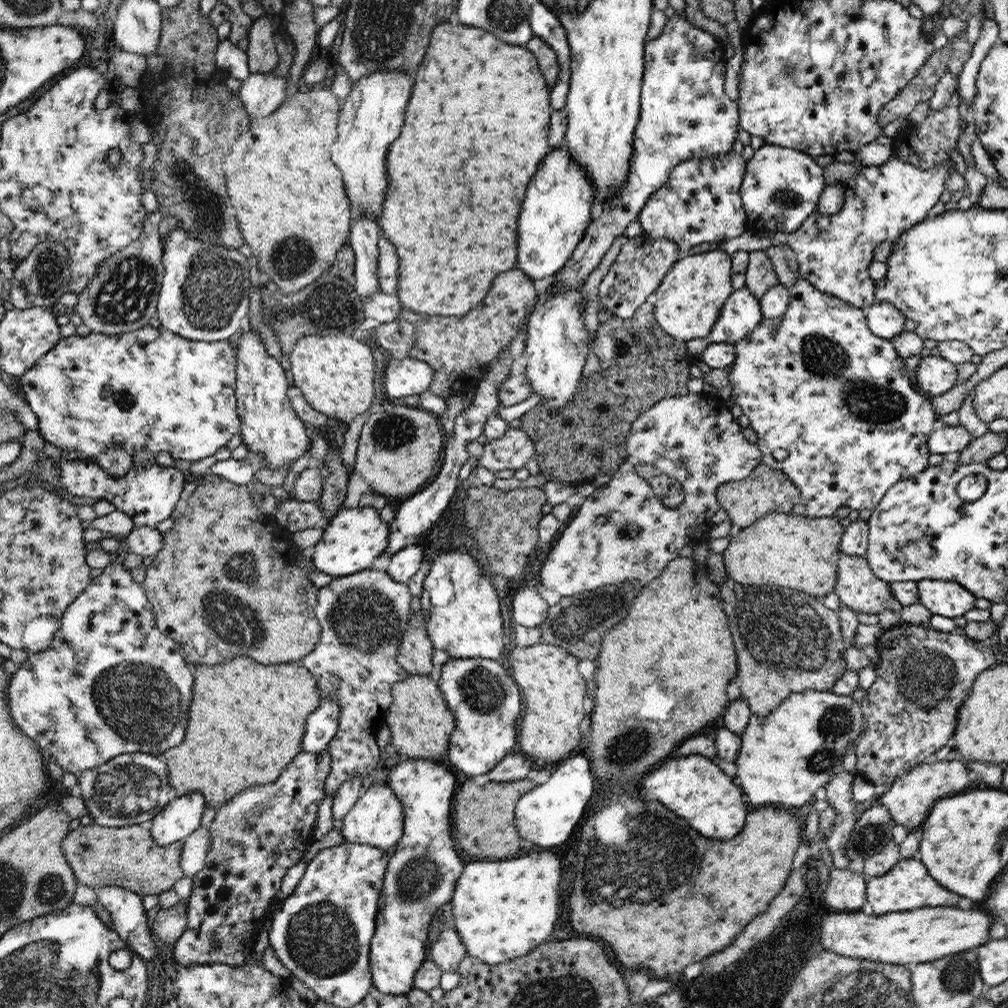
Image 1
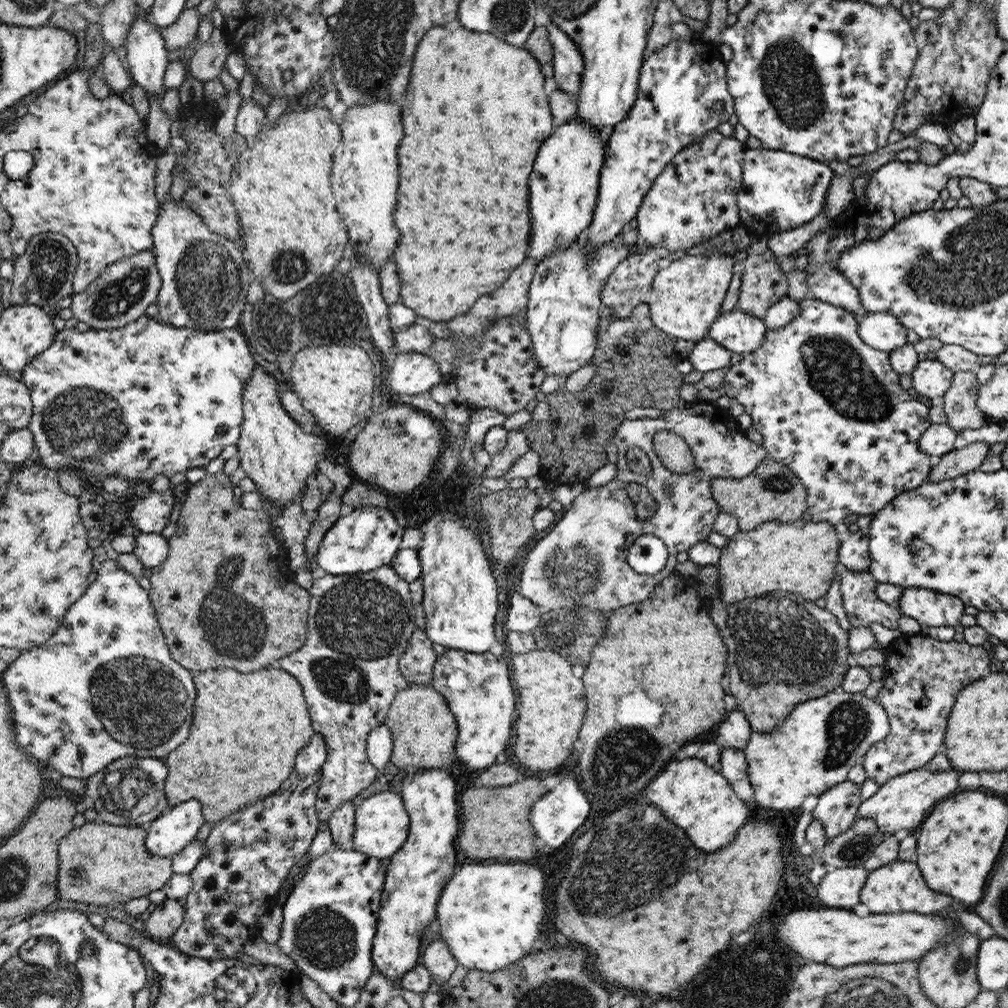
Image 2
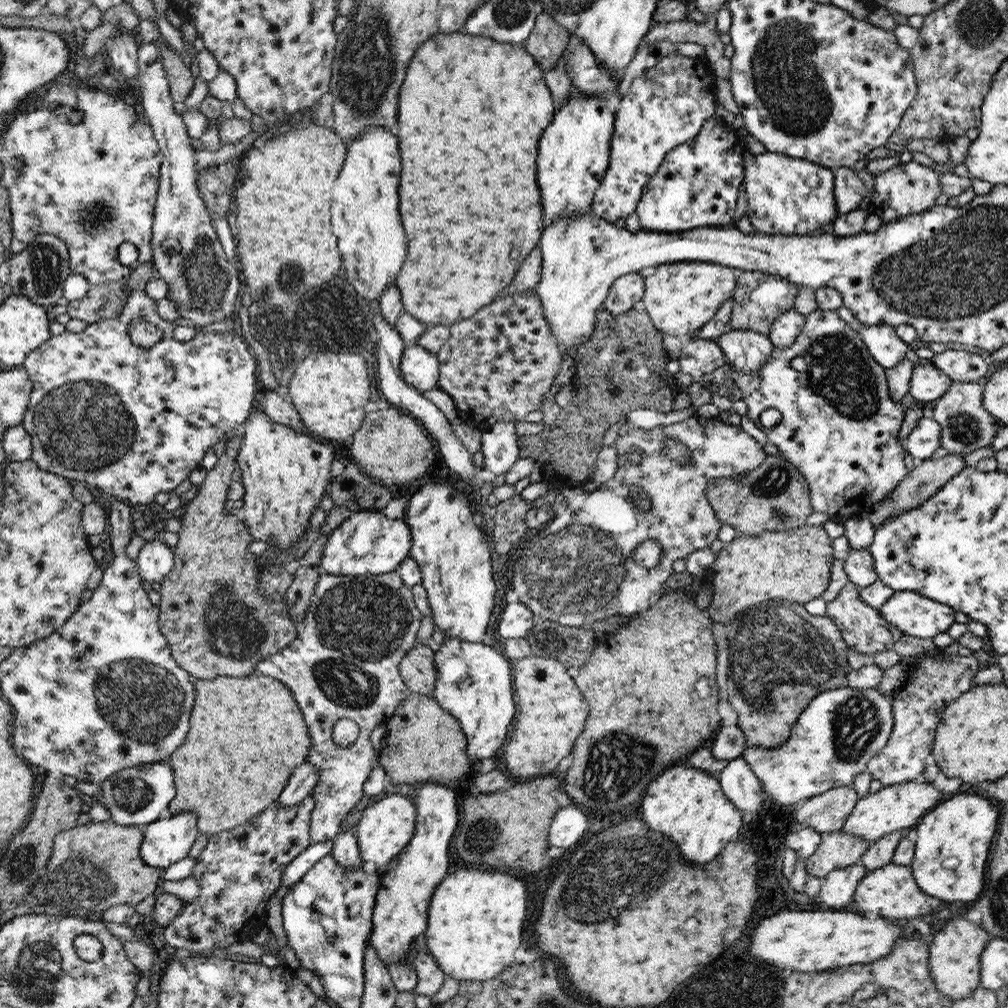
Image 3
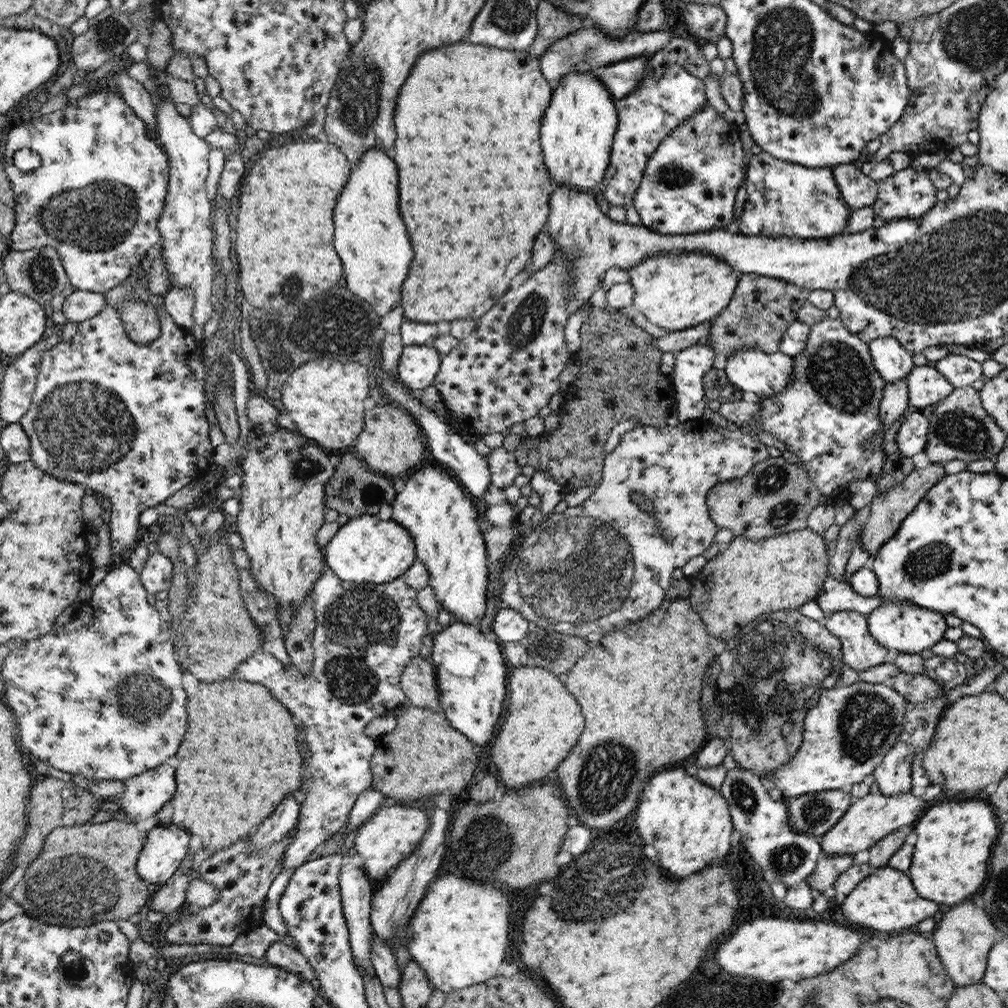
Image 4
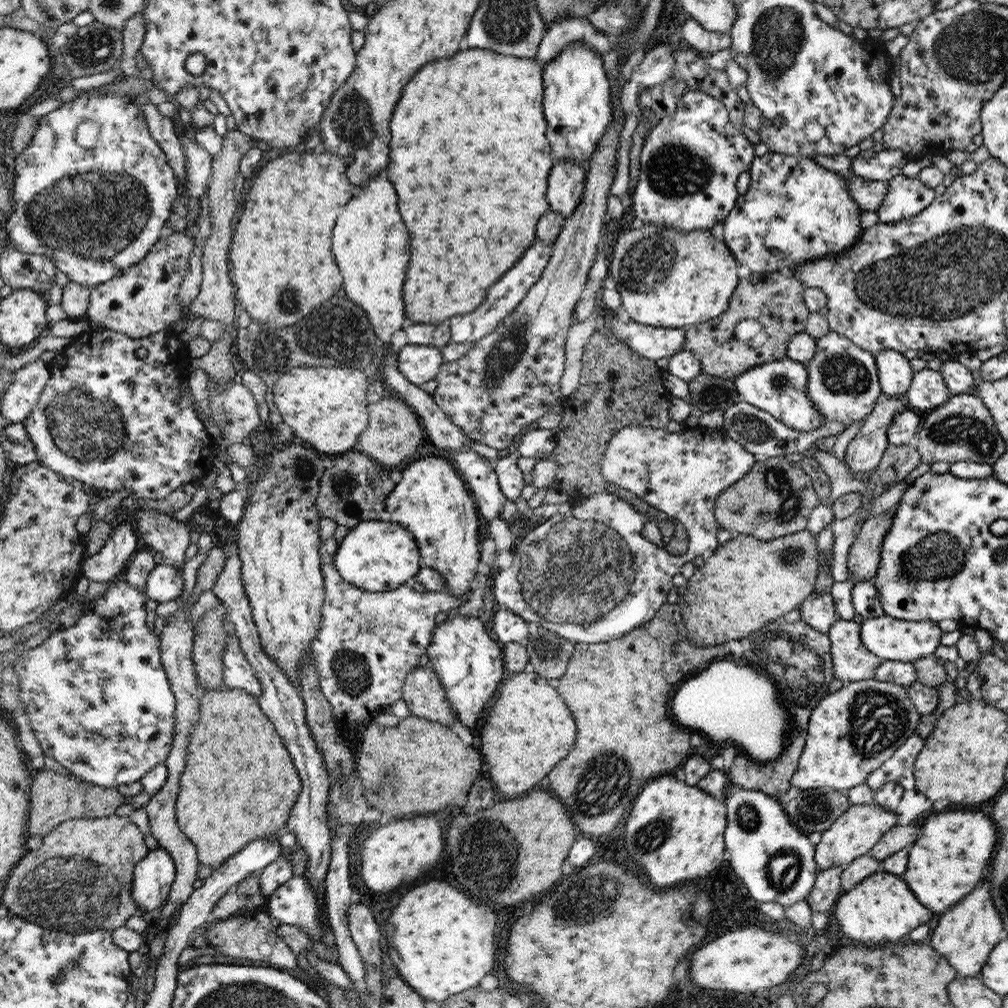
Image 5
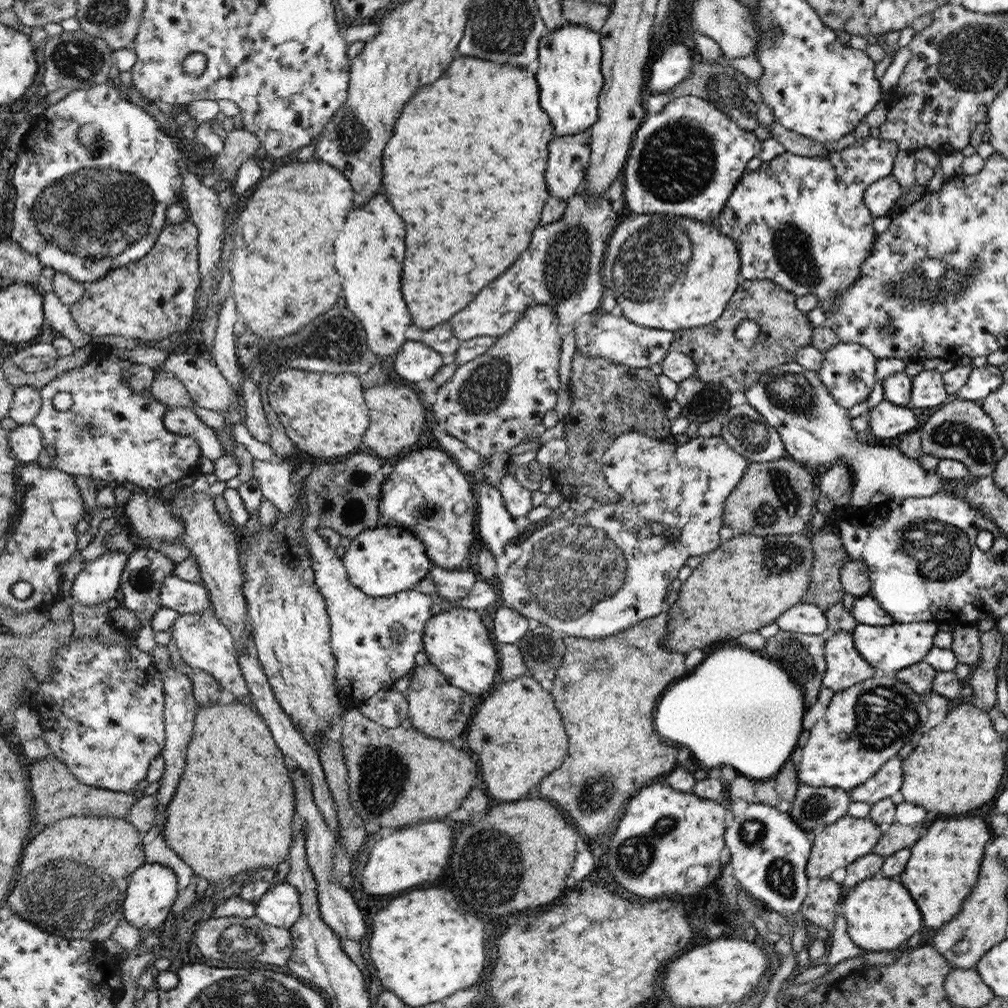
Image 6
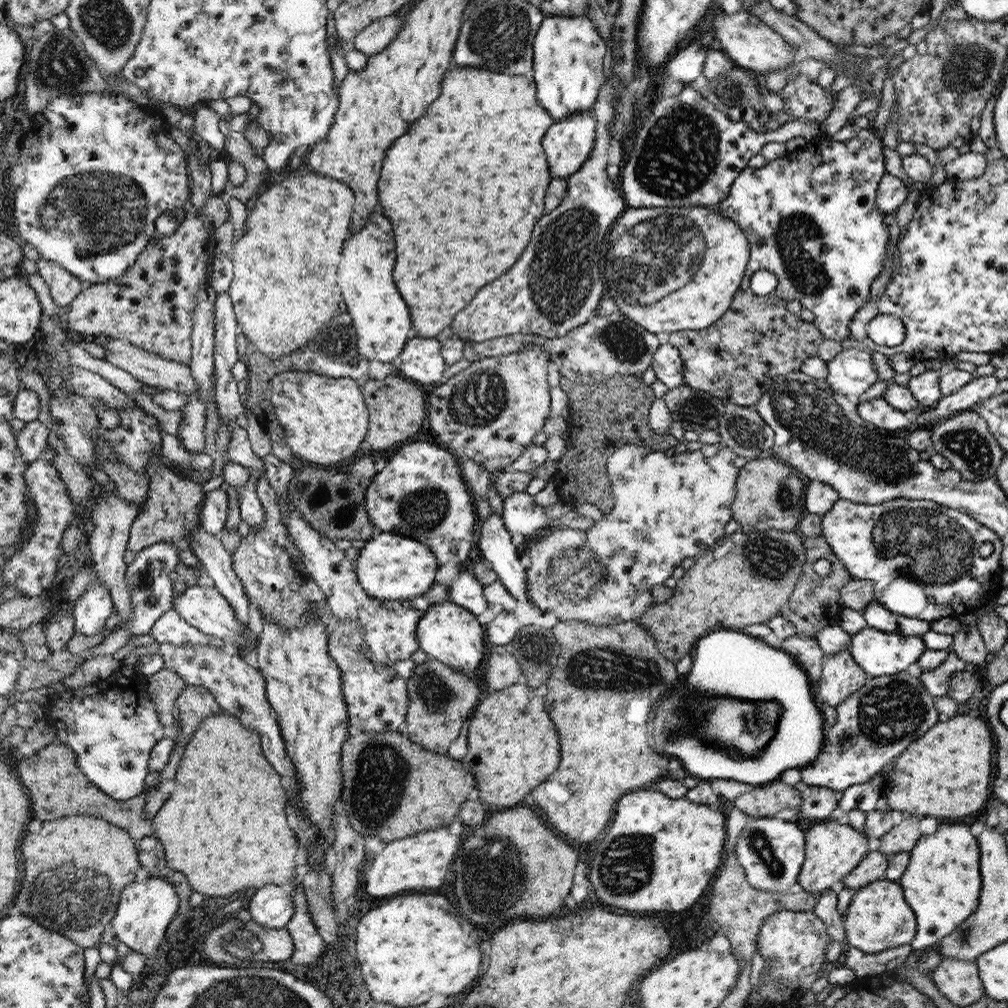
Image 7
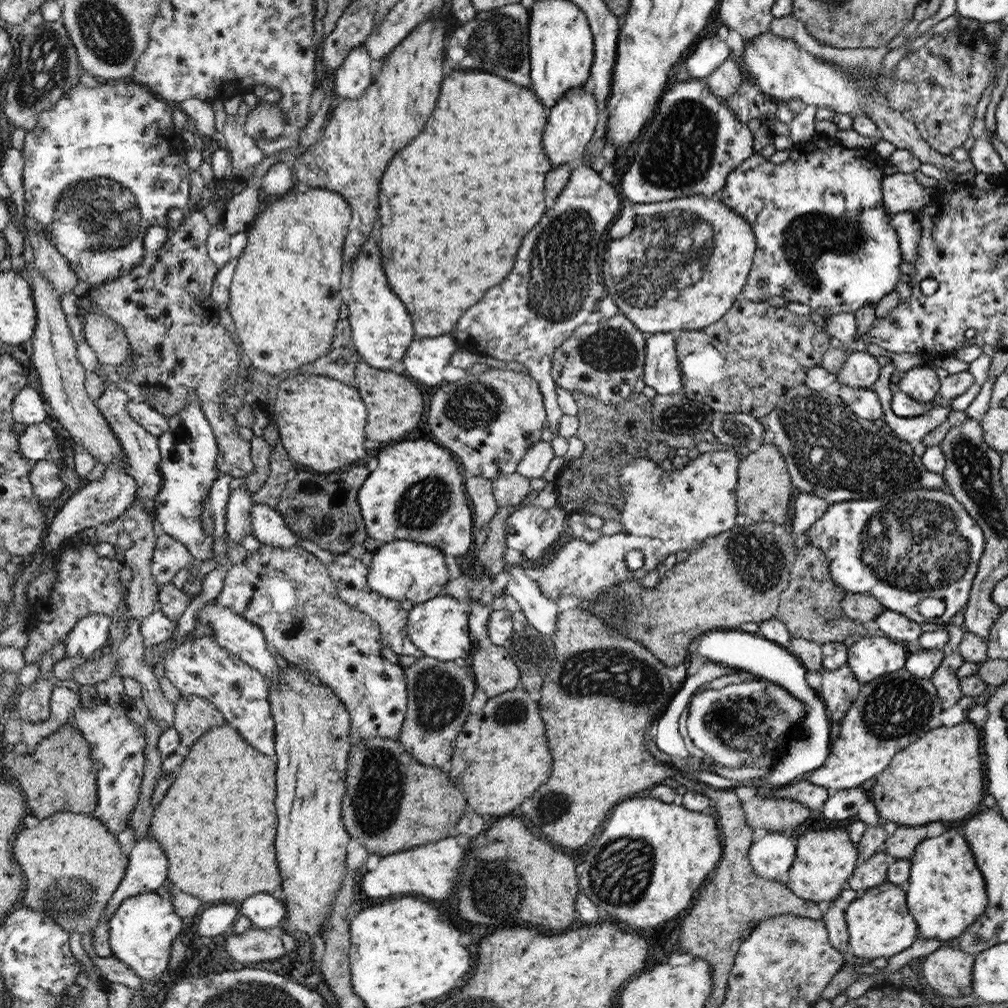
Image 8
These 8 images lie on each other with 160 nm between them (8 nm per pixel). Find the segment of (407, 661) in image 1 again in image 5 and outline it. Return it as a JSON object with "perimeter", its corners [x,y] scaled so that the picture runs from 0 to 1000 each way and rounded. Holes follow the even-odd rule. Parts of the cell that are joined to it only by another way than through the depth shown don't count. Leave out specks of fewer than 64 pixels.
{"perimeter":[[[426,659],[404,669],[400,693],[408,709],[436,716],[440,720],[452,714],[451,702],[444,694],[436,671],[433,671]]]}

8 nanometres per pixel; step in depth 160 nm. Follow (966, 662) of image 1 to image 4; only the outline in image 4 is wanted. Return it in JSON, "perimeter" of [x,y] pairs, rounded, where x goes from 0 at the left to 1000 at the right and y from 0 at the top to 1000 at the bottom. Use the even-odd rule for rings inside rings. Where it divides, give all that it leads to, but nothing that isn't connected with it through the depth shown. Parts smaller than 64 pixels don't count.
{"perimeter":[[[936,687],[930,692],[922,692],[919,696],[912,696],[911,698],[908,696],[900,697],[899,719],[896,719],[894,731],[891,732],[890,738],[879,747],[874,758],[866,766],[874,788],[889,790],[903,785],[905,780],[903,770],[904,756],[908,748],[917,747],[923,738],[925,738],[931,715],[937,710],[938,697],[939,694],[938,694],[938,688]]]}

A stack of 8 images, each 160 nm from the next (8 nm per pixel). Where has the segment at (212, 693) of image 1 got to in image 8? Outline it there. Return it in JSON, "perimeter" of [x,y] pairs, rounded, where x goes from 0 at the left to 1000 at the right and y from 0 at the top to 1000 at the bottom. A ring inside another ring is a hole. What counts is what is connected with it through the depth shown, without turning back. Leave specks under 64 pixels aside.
{"perimeter":[[[226,718],[210,720],[201,728],[196,740],[189,742],[183,766],[174,769],[174,777],[166,791],[157,798],[152,812],[152,826],[169,850],[168,874],[175,883],[187,885],[200,895],[215,897],[242,894],[243,891],[265,885],[281,891],[279,864],[274,844],[274,776],[275,759],[244,737],[242,730]]]}

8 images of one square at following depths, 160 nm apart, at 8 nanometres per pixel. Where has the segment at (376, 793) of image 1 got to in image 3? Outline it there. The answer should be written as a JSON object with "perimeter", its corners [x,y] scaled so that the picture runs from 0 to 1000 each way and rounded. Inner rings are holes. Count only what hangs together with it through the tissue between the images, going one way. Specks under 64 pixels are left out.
{"perimeter":[[[385,790],[365,804],[359,806],[355,817],[356,848],[359,853],[373,857],[375,865],[382,865],[388,854],[398,847],[398,843],[409,833],[414,821],[414,801],[401,790]]]}

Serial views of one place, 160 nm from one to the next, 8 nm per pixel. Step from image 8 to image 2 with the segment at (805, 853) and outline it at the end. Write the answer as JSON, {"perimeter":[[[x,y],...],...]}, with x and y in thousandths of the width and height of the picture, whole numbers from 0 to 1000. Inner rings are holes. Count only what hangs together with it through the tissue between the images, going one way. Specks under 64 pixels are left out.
{"perimeter":[[[909,763],[887,771],[872,779],[872,783],[863,792],[854,795],[850,810],[866,812],[874,825],[877,826],[885,827],[890,823],[906,825],[917,817],[918,811],[925,806],[930,797],[953,785],[953,781],[950,779],[950,771],[953,767],[948,763],[935,766]]]}

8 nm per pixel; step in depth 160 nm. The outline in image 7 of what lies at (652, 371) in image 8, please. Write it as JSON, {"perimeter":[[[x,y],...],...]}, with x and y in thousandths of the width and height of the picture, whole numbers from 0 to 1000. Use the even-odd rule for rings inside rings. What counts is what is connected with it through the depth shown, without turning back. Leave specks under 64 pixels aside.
{"perimeter":[[[662,338],[657,340],[657,343],[648,351],[646,365],[651,375],[661,381],[664,386],[680,381],[679,362],[674,347]]]}

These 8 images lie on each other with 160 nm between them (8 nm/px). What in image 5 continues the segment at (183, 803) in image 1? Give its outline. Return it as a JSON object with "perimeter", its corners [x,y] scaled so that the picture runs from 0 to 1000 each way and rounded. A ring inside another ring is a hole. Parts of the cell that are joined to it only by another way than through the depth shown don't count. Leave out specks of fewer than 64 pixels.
{"perimeter":[[[164,840],[151,843],[134,863],[133,891],[145,905],[162,901],[172,886],[176,874],[176,855]]]}

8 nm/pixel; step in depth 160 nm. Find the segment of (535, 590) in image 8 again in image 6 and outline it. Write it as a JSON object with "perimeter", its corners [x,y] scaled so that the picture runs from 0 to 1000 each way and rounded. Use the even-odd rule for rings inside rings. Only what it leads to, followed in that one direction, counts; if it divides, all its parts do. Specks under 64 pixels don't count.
{"perimeter":[[[480,472],[474,481],[470,477],[474,492],[474,528],[482,544],[492,552],[497,552],[502,540],[514,533],[511,517],[503,507],[497,489],[485,481]]]}

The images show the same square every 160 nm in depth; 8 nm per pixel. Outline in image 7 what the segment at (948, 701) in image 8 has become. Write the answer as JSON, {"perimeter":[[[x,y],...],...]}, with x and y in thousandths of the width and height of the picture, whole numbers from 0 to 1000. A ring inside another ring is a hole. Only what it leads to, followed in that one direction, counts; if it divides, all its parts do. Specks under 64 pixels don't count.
{"perimeter":[[[942,641],[938,655],[927,665],[914,664],[914,676],[927,691],[939,690],[944,672],[956,666],[959,657],[954,655]]]}

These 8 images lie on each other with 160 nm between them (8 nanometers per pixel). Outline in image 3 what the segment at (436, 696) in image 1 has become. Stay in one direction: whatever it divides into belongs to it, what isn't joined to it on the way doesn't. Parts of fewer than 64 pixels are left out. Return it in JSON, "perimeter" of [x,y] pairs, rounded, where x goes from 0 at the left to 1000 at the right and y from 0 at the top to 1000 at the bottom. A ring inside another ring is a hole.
{"perimeter":[[[409,687],[383,715],[383,721],[385,730],[383,740],[377,746],[376,758],[390,779],[405,778],[415,782],[417,778],[430,776],[449,780],[449,776],[456,775],[466,764],[462,752],[462,728],[458,728],[454,713],[433,693]]]}

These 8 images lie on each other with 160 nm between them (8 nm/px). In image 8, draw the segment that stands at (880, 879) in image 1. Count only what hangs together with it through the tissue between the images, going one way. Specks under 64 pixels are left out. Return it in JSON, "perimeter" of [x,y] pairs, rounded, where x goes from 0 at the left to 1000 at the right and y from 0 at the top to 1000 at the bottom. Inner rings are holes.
{"perimeter":[[[882,873],[850,889],[838,903],[838,914],[842,942],[847,949],[858,954],[871,950],[881,952],[905,938],[911,931],[911,917],[901,905],[898,881]]]}

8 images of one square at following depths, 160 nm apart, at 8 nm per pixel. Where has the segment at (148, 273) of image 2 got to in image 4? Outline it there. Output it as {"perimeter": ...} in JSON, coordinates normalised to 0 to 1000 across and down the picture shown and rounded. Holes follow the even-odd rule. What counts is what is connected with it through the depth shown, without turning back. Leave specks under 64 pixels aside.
{"perimeter":[[[75,288],[65,296],[62,308],[64,309],[70,319],[80,321],[84,317],[97,313],[106,304],[104,291]]]}

